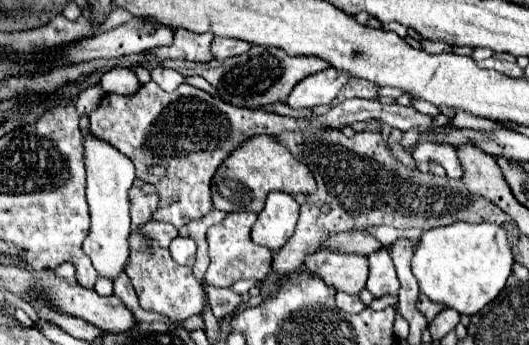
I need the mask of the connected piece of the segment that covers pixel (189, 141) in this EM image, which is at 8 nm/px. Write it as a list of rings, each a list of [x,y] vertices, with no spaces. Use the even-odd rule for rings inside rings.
[[[148,82],[144,86],[138,88],[136,94],[130,96],[120,96],[120,94],[104,94],[100,108],[96,108],[90,114],[90,134],[96,136],[98,140],[104,140],[108,144],[112,144],[118,152],[122,152],[124,156],[128,156],[132,160],[132,164],[136,166],[136,178],[140,178],[144,184],[154,184],[158,190],[160,198],[170,198],[170,196],[178,196],[178,200],[170,206],[162,206],[158,204],[156,214],[152,214],[152,220],[156,222],[170,222],[176,228],[182,228],[184,224],[198,220],[202,216],[206,216],[214,204],[212,204],[212,178],[216,174],[216,170],[220,168],[220,164],[236,150],[240,148],[246,140],[254,138],[254,136],[278,136],[278,134],[286,134],[286,132],[300,132],[304,136],[320,136],[320,132],[332,128],[338,130],[342,126],[352,126],[356,122],[368,122],[368,120],[380,120],[390,124],[392,128],[398,130],[410,130],[414,126],[420,128],[420,132],[428,132],[432,118],[420,114],[414,110],[414,106],[398,106],[398,104],[380,104],[378,100],[362,100],[362,98],[352,98],[352,100],[344,100],[344,104],[338,104],[334,108],[328,110],[328,114],[322,116],[308,116],[308,118],[290,118],[290,116],[280,116],[274,112],[266,112],[266,110],[248,110],[248,108],[236,108],[230,106],[218,98],[214,98],[212,94],[194,88],[190,84],[180,84],[174,92],[164,92],[156,82]],[[150,164],[162,164],[168,170],[168,176],[164,180],[158,180],[156,176],[152,176],[148,172]]]

